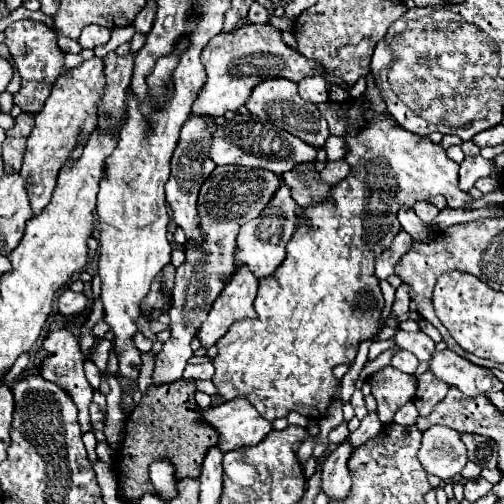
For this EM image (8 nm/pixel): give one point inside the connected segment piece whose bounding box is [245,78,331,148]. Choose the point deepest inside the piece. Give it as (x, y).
(277, 100)

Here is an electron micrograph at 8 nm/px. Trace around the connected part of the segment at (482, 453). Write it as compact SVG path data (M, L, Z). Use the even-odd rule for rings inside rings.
M461 434L463 444L467 446L467 456L471 462L481 468L497 468L497 444L491 438L479 434Z

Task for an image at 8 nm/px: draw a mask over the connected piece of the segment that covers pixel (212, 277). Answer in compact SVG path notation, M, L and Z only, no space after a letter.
M235 164L217 166L203 182L197 208L201 216L201 228L203 232L207 232L207 256L203 256L203 252L195 252L195 248L185 248L187 262L175 272L175 286L171 292L173 306L169 310L171 338L163 344L163 350L155 358L155 370L151 376L153 386L171 384L181 378L187 360L193 356L189 342L195 338L195 328L203 324L207 312L211 310L211 304L215 302L215 296L219 296L219 292L223 290L223 284L219 284L219 276L223 276L223 272L235 272L233 252L239 228L245 222L257 218L281 186L281 176L267 172L265 168L245 168Z

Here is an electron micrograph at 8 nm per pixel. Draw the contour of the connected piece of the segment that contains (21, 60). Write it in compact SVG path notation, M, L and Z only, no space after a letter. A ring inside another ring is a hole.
M19 20L5 30L5 46L13 54L17 70L21 74L21 88L15 94L15 104L27 114L41 112L45 100L51 94L51 86L59 76L67 72L67 68L63 66L63 52L57 46L55 34L43 22Z

